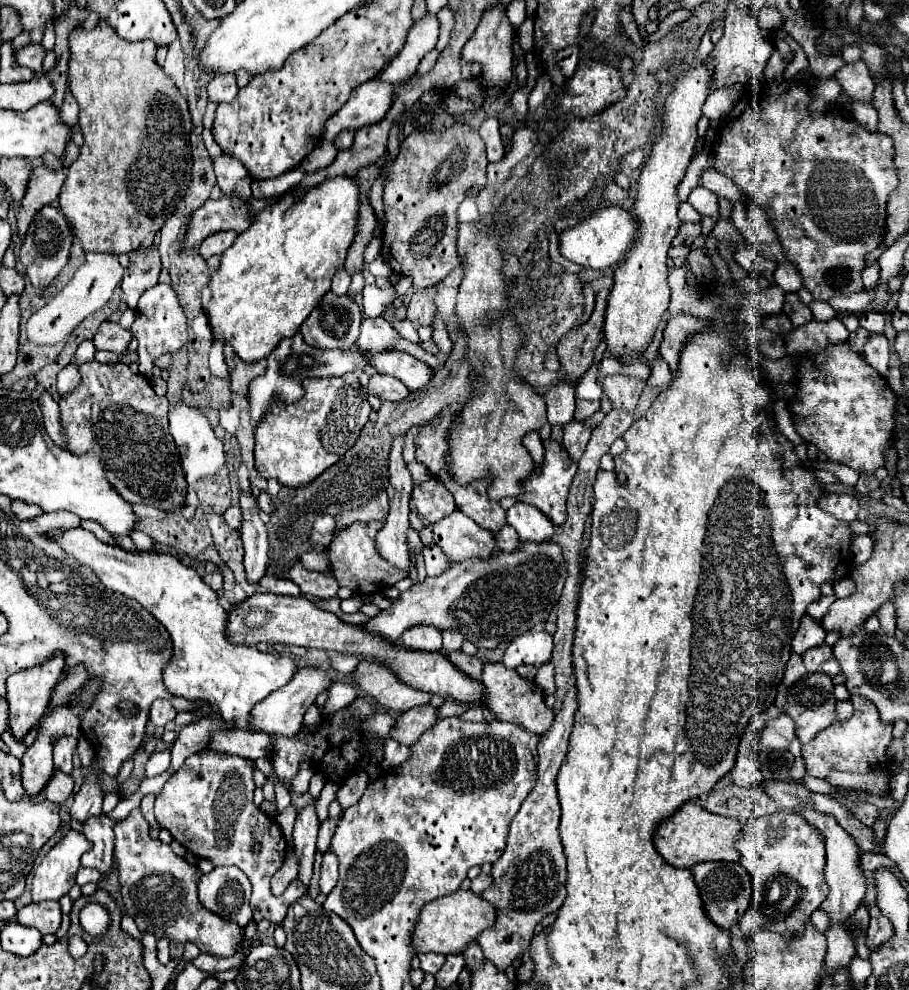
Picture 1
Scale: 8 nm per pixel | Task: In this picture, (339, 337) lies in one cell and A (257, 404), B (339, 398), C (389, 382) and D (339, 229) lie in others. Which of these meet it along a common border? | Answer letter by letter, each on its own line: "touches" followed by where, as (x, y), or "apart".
A: touches (321, 347)
B: apart
C: apart
D: touches (312, 310)

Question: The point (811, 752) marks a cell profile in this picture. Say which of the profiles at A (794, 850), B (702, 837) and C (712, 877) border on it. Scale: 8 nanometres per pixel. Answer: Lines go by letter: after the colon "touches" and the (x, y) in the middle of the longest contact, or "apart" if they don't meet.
A: apart
B: apart
C: apart

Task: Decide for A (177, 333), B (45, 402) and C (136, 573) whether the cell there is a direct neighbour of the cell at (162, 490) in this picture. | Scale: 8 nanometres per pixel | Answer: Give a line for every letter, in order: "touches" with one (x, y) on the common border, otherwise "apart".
A: touches (144, 376)
B: touches (61, 424)
C: apart

